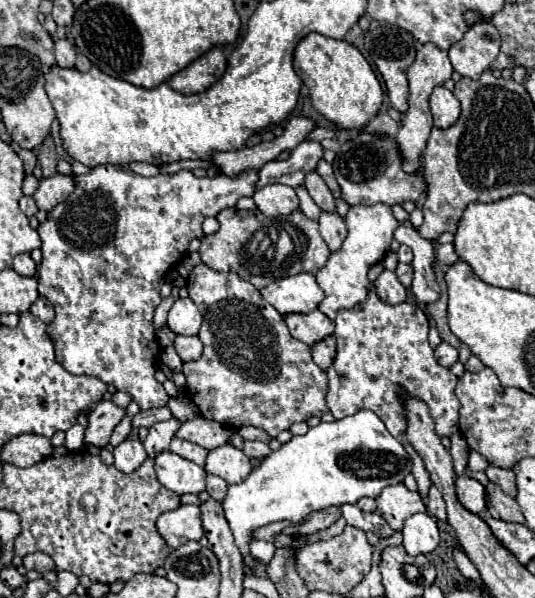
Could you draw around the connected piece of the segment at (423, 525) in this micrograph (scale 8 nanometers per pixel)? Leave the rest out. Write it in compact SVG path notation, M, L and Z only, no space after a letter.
M428 512L410 516L410 518L404 522L404 526L402 526L402 536L404 536L402 546L406 548L406 552L408 552L410 556L428 554L428 552L432 552L432 550L438 546L438 542L440 542L436 518L430 516Z

